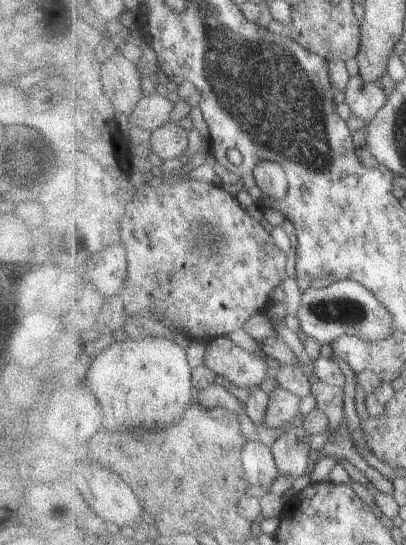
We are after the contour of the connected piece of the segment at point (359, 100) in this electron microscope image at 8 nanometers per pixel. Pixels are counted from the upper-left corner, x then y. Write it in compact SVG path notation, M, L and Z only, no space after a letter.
M360 73L352 77L345 89L345 94L345 101L352 107L353 115L363 119L367 126L385 107L390 97L380 82L367 83Z

